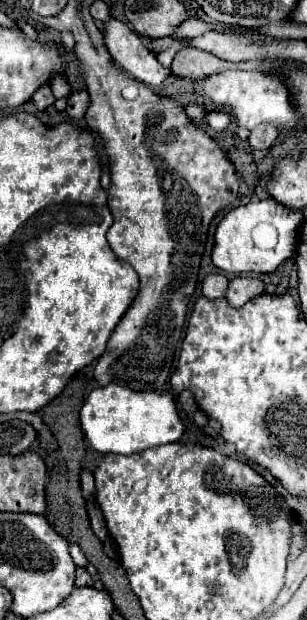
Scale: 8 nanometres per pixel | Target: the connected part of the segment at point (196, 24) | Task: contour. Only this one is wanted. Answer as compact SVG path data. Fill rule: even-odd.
M190 19L183 22L176 30L181 37L197 37L207 31L213 30L213 26L209 21L201 19Z

